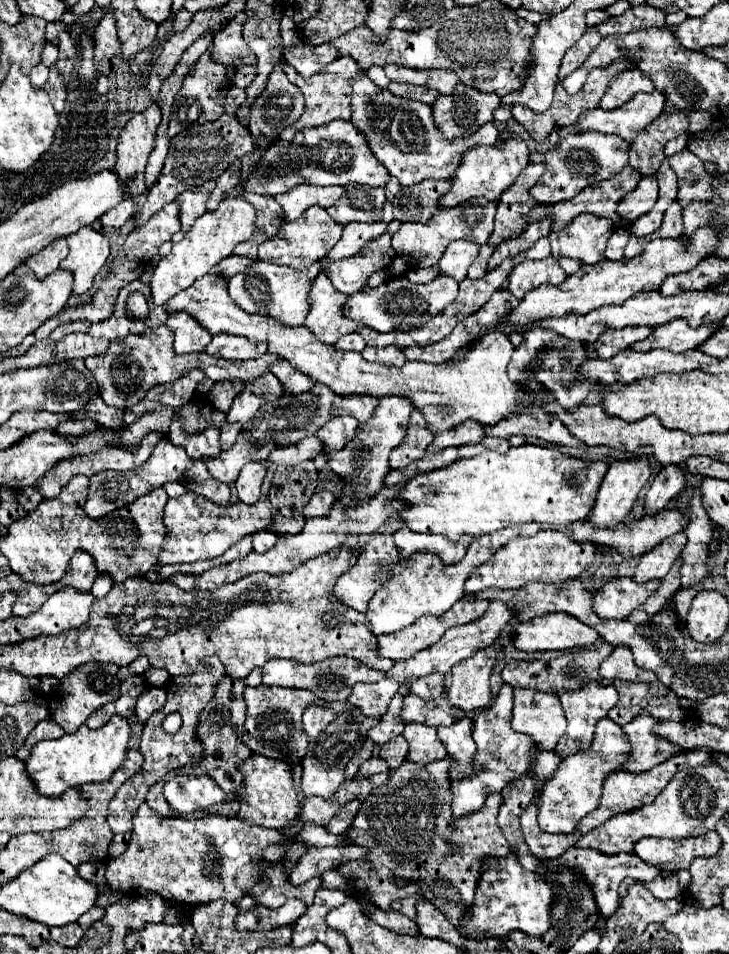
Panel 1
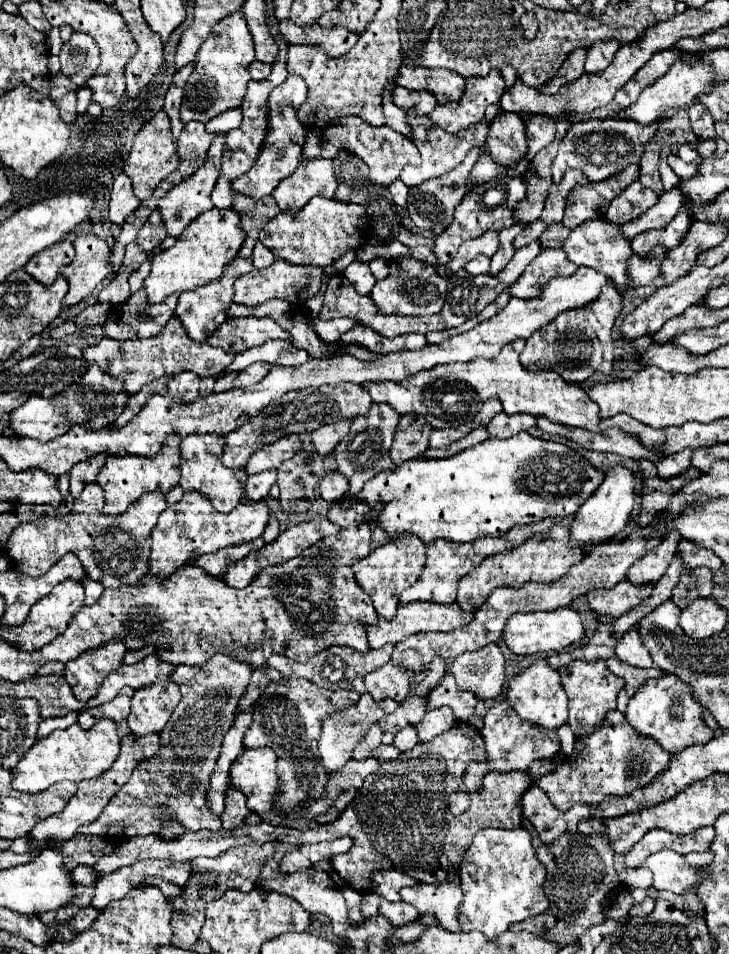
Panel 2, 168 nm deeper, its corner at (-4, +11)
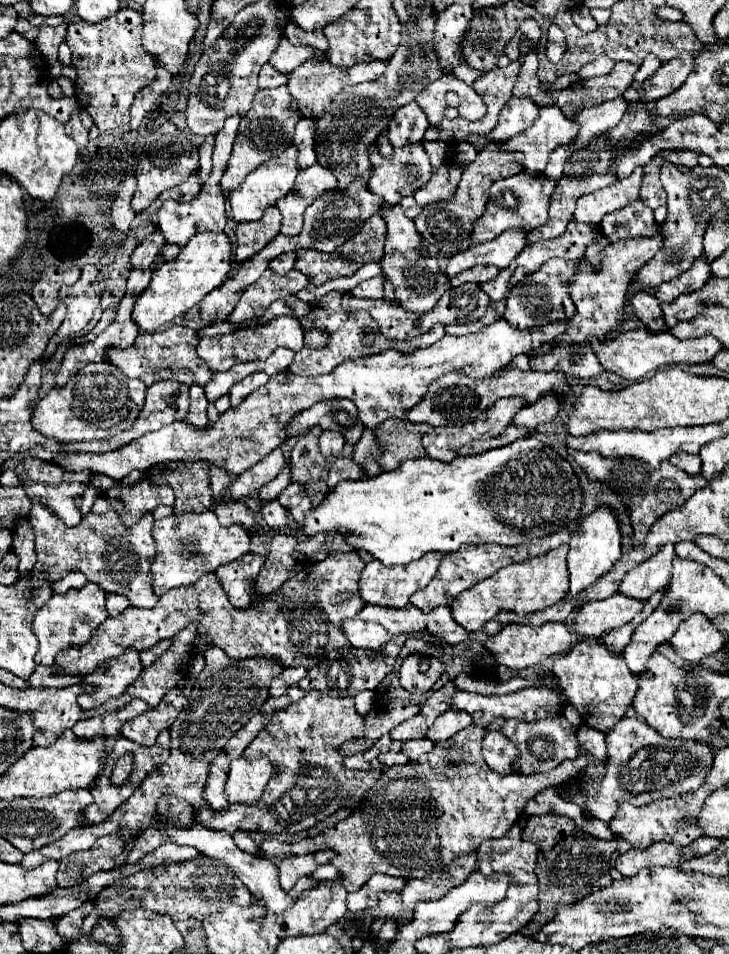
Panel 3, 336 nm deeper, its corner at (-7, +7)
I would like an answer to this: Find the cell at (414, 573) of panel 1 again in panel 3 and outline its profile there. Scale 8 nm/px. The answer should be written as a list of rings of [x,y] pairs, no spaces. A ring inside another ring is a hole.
[[[464,545],[460,551],[444,555],[442,565],[440,565],[436,577],[430,581],[430,585],[412,595],[412,605],[422,609],[424,613],[428,613],[440,605],[450,605],[458,593],[470,589],[472,585],[480,583],[482,579],[490,577],[492,573],[496,573],[498,569],[502,569],[510,563],[522,563],[522,561],[530,559],[530,553],[532,553],[530,547],[526,547],[526,545],[518,545],[518,547],[510,547],[510,549],[500,547],[500,545]]]

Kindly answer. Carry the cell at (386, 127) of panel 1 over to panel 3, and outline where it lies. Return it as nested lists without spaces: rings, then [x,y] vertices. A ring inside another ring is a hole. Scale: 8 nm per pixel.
[[[454,161],[444,163],[432,175],[432,179],[418,189],[418,193],[414,195],[416,203],[420,207],[426,207],[426,205],[430,205],[434,201],[450,201],[450,199],[454,199],[460,175],[462,175],[462,171],[460,171],[458,163],[454,163]]]

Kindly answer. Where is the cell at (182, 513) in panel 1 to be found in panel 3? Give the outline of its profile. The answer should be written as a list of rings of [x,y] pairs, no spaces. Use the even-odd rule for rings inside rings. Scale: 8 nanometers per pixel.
[[[202,511],[202,513],[186,513],[186,515],[172,515],[166,519],[160,519],[154,523],[152,529],[152,537],[158,545],[156,549],[156,557],[152,561],[152,587],[156,595],[166,593],[168,589],[174,587],[186,587],[192,585],[194,581],[198,581],[204,573],[212,573],[216,571],[220,565],[236,561],[238,557],[242,557],[244,553],[250,551],[250,535],[242,525],[232,525],[232,527],[220,527],[216,515],[212,511]]]

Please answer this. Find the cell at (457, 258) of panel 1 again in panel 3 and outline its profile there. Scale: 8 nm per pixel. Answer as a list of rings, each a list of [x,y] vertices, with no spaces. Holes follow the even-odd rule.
[[[508,229],[494,241],[462,251],[462,255],[468,265],[496,265],[498,269],[506,269],[512,259],[526,249],[526,245],[526,233],[522,233],[522,229]]]

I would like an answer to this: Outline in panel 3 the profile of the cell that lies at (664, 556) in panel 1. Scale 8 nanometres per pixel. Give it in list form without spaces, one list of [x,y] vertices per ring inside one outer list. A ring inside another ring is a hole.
[[[668,543],[658,551],[658,555],[636,565],[636,569],[630,571],[620,583],[618,593],[632,599],[646,601],[652,593],[666,589],[672,577],[673,559],[674,545]]]

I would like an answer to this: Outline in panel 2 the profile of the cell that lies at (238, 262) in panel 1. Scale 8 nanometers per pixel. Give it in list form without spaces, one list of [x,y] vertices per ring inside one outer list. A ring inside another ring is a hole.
[[[257,243],[255,249],[253,249],[253,255],[251,255],[251,261],[253,261],[255,269],[265,269],[267,265],[271,265],[275,261],[275,257],[273,257],[273,253],[265,245]]]

